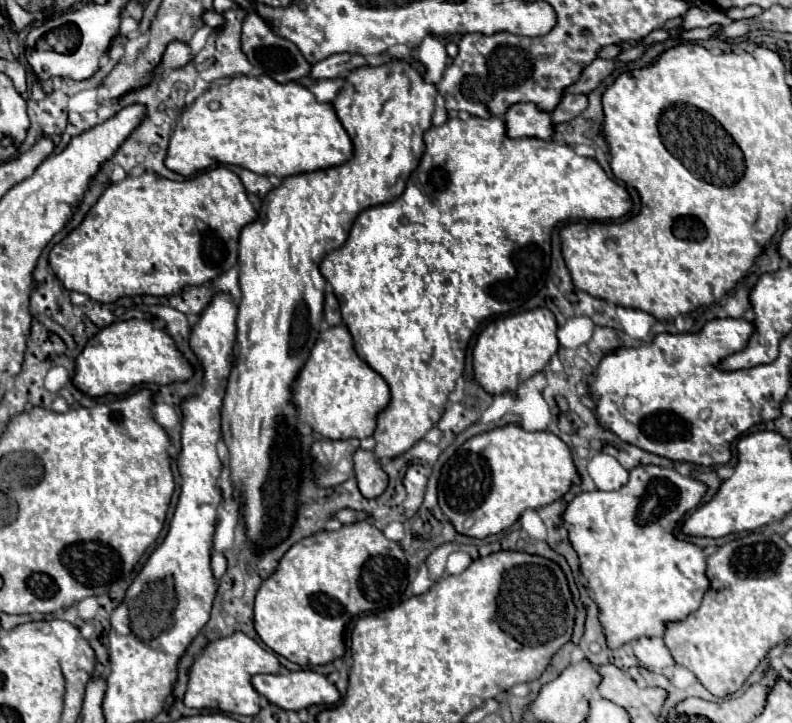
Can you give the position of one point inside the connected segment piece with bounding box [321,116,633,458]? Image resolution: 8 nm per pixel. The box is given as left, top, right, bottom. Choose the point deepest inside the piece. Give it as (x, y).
(469, 238)

